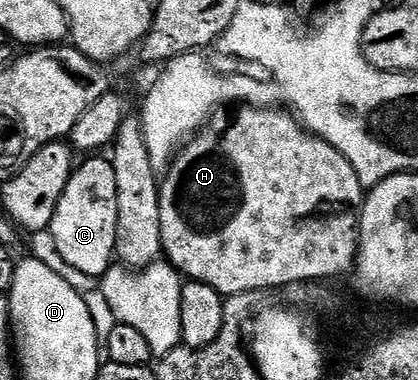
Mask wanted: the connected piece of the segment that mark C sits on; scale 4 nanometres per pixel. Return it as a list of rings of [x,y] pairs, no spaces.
[[[90,156],[82,167],[70,175],[68,184],[56,204],[56,212],[48,227],[58,254],[66,266],[78,274],[101,279],[110,269],[114,258],[114,233],[116,232],[116,176],[109,161],[102,156]]]

